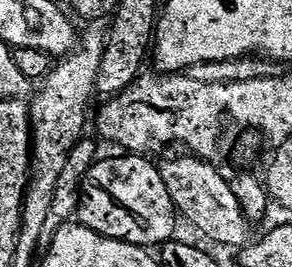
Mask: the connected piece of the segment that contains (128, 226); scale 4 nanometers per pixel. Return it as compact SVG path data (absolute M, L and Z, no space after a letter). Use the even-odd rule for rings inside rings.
M128 152L120 156L102 157L93 163L81 185L81 204L76 217L82 226L108 238L142 248L160 247L176 235L173 233L179 223L171 192L167 192L166 175L160 174L156 164L148 162L148 157Z

